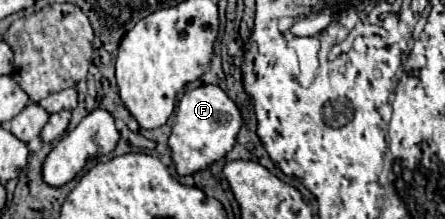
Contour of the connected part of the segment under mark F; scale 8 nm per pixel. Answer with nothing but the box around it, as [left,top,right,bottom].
[168,85,240,175]

